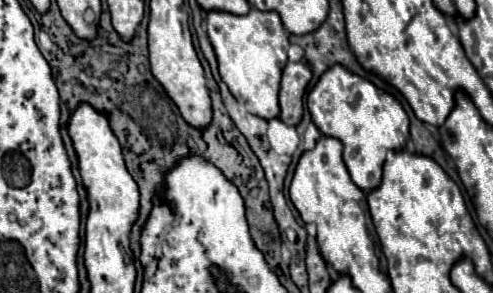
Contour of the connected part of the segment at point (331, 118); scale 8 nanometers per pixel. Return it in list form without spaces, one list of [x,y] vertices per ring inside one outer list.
[[[343,66],[329,68],[317,86],[307,96],[307,108],[313,124],[321,134],[339,138],[343,142],[343,162],[353,182],[371,192],[381,184],[381,170],[389,150],[403,150],[409,138],[409,118],[403,106],[391,96],[375,88],[369,80],[351,74]]]

